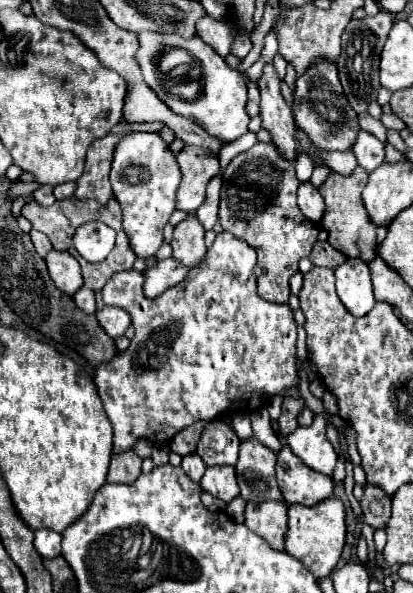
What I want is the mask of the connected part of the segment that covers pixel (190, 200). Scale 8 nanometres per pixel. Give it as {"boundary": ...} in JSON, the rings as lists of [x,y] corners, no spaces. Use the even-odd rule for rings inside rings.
{"boundary":[[[189,150],[179,152],[177,160],[183,172],[183,182],[179,184],[175,208],[195,214],[195,210],[205,202],[205,188],[209,180],[219,172],[219,160],[211,154],[195,154]]]}

